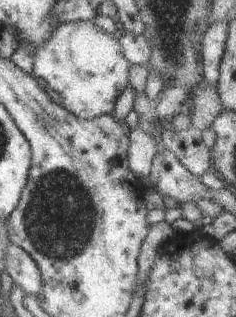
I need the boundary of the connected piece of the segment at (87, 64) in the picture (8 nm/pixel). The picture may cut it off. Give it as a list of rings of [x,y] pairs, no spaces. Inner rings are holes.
[[[94,21],[60,24],[34,52],[31,76],[62,108],[76,117],[94,119],[113,113],[118,95],[129,85],[131,63],[124,57],[117,35],[110,35]]]

